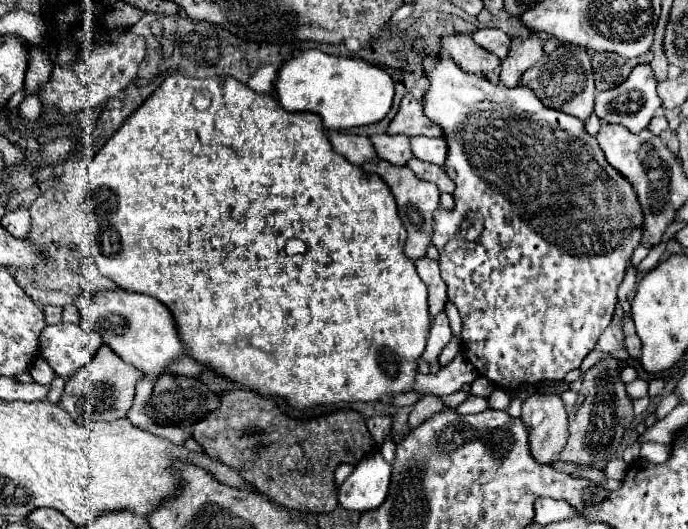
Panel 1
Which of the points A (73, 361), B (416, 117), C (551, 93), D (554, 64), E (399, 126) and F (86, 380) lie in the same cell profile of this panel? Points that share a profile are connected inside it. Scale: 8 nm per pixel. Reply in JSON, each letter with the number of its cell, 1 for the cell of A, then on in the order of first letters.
{"A":1,"B":2,"C":3,"D":3,"E":2,"F":4}

